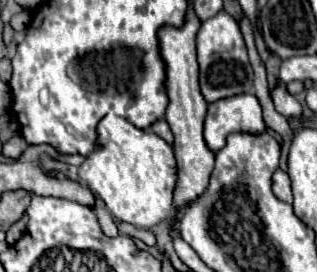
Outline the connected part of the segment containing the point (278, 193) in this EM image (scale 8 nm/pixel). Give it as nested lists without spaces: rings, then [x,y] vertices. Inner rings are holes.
[[[276,170],[272,176],[272,192],[276,198],[280,198],[282,202],[292,204],[292,188],[290,188],[290,178],[284,170]]]

